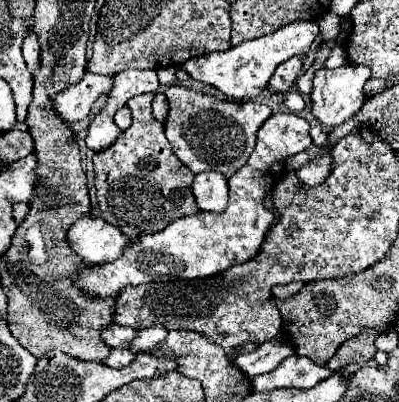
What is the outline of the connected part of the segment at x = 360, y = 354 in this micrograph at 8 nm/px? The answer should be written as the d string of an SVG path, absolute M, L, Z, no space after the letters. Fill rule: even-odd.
M364 329L358 337L346 341L336 353L334 357L326 363L326 367L330 367L330 371L340 371L350 363L366 363L374 357L376 353L376 345L374 339L378 337L376 329Z

